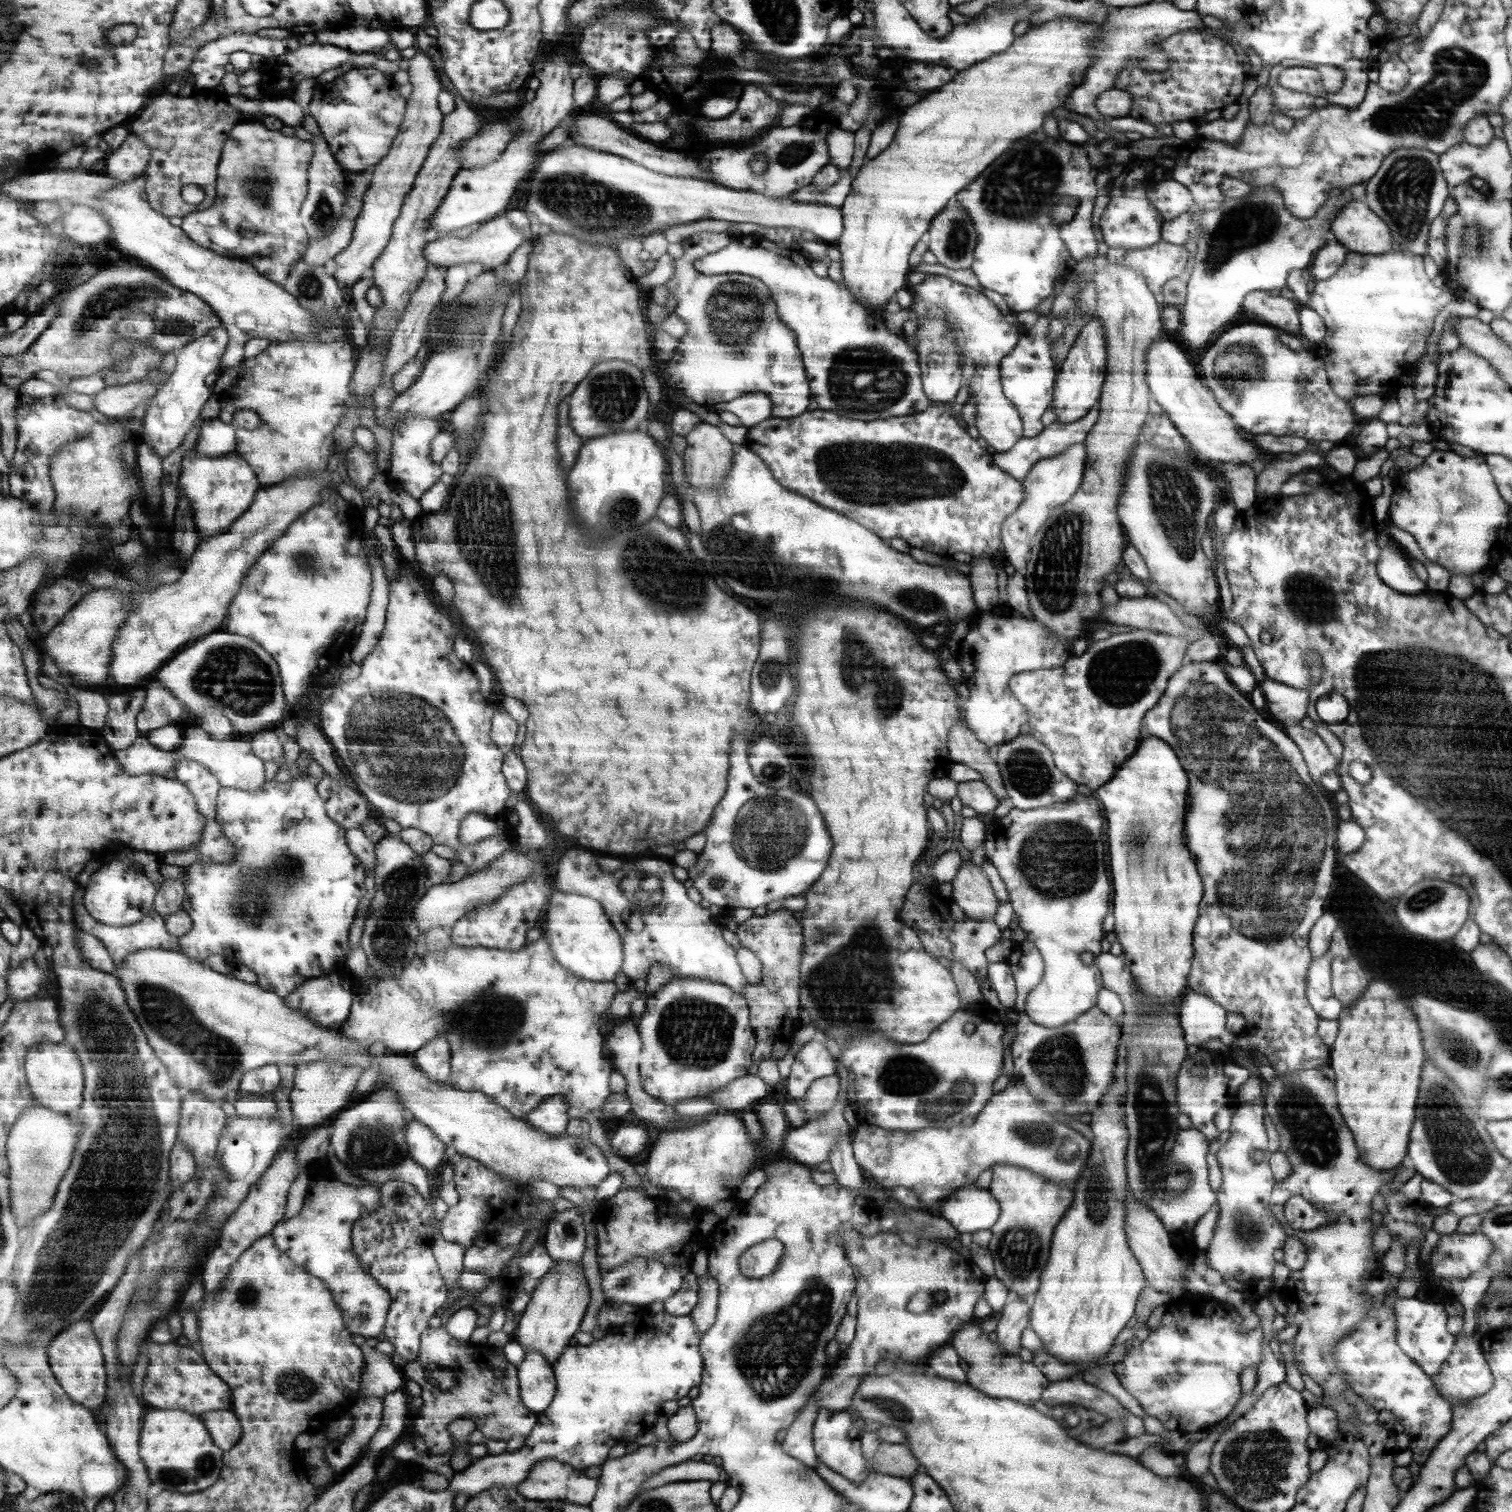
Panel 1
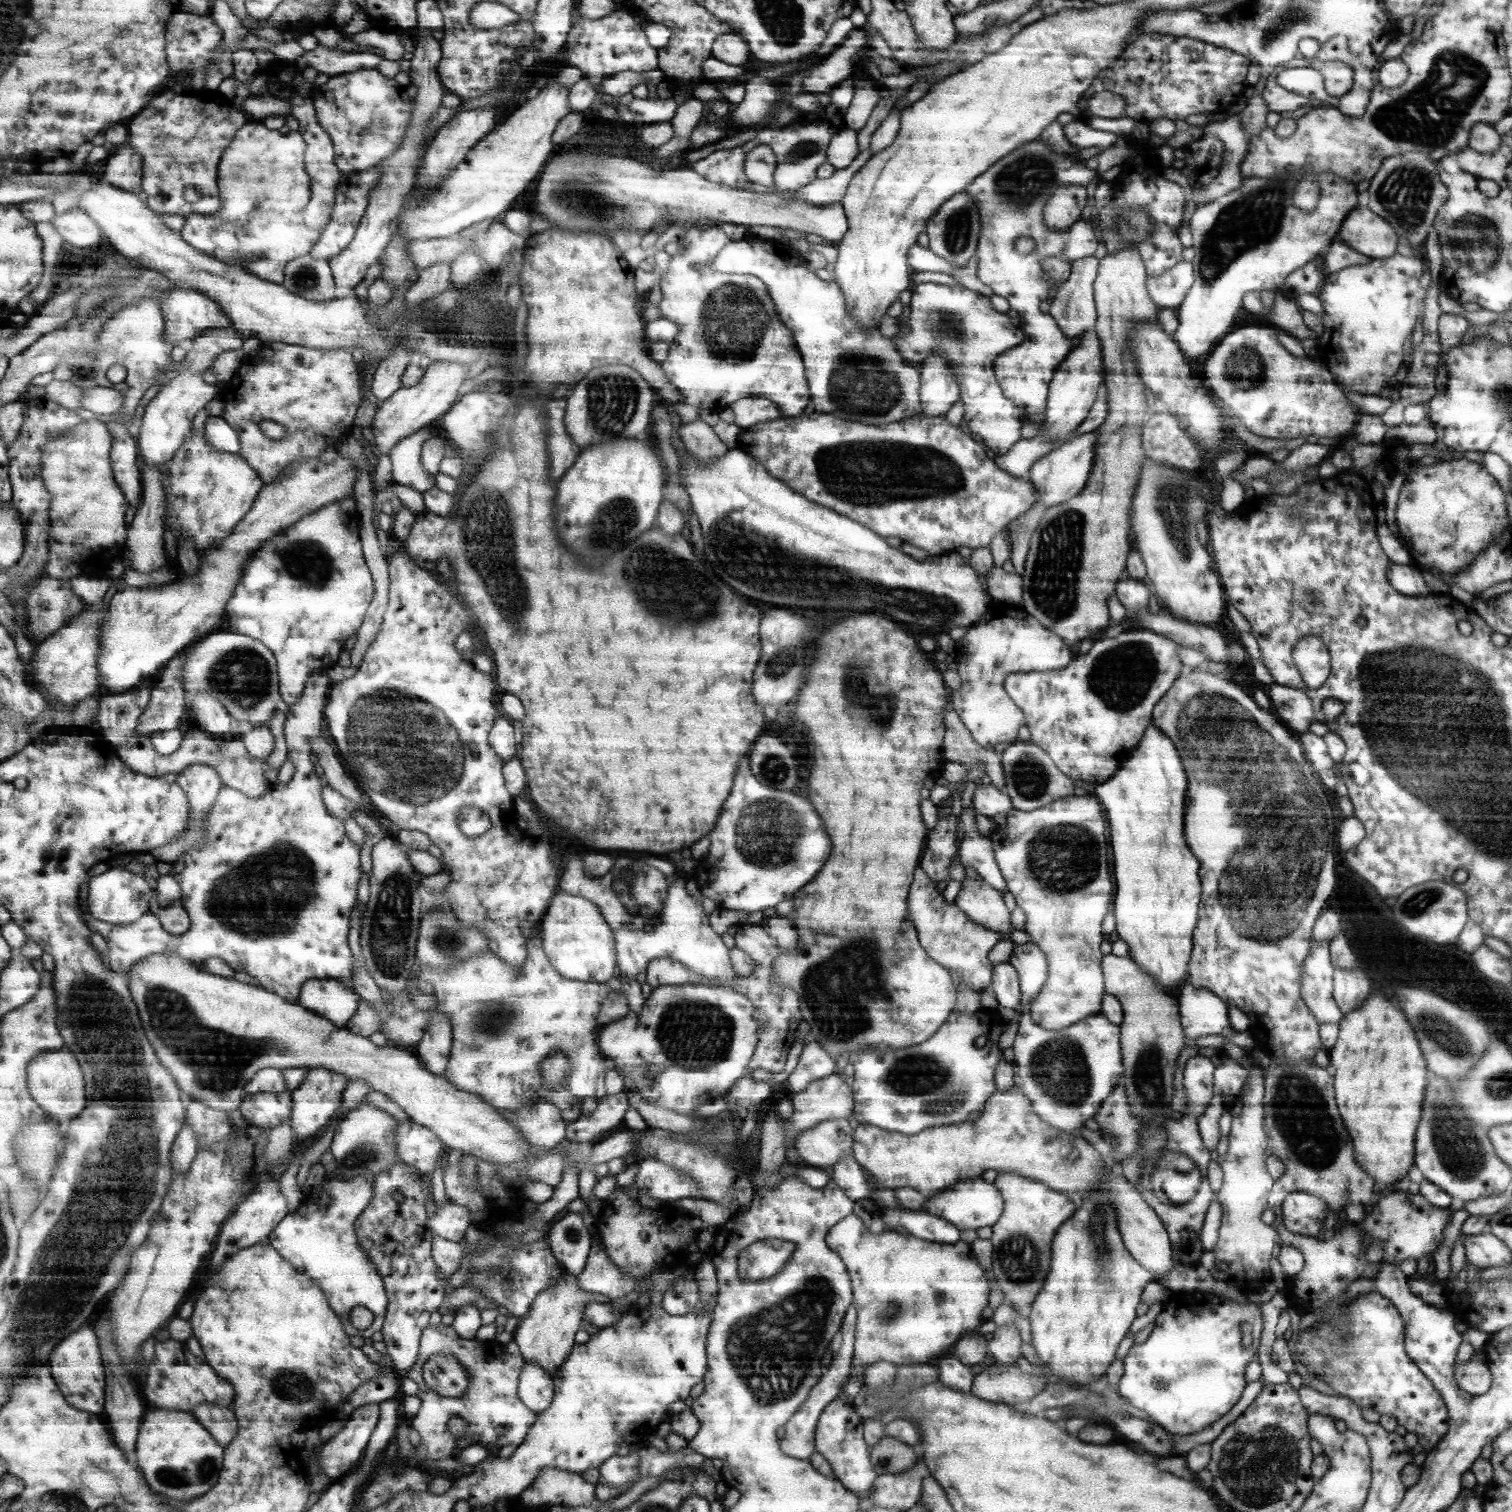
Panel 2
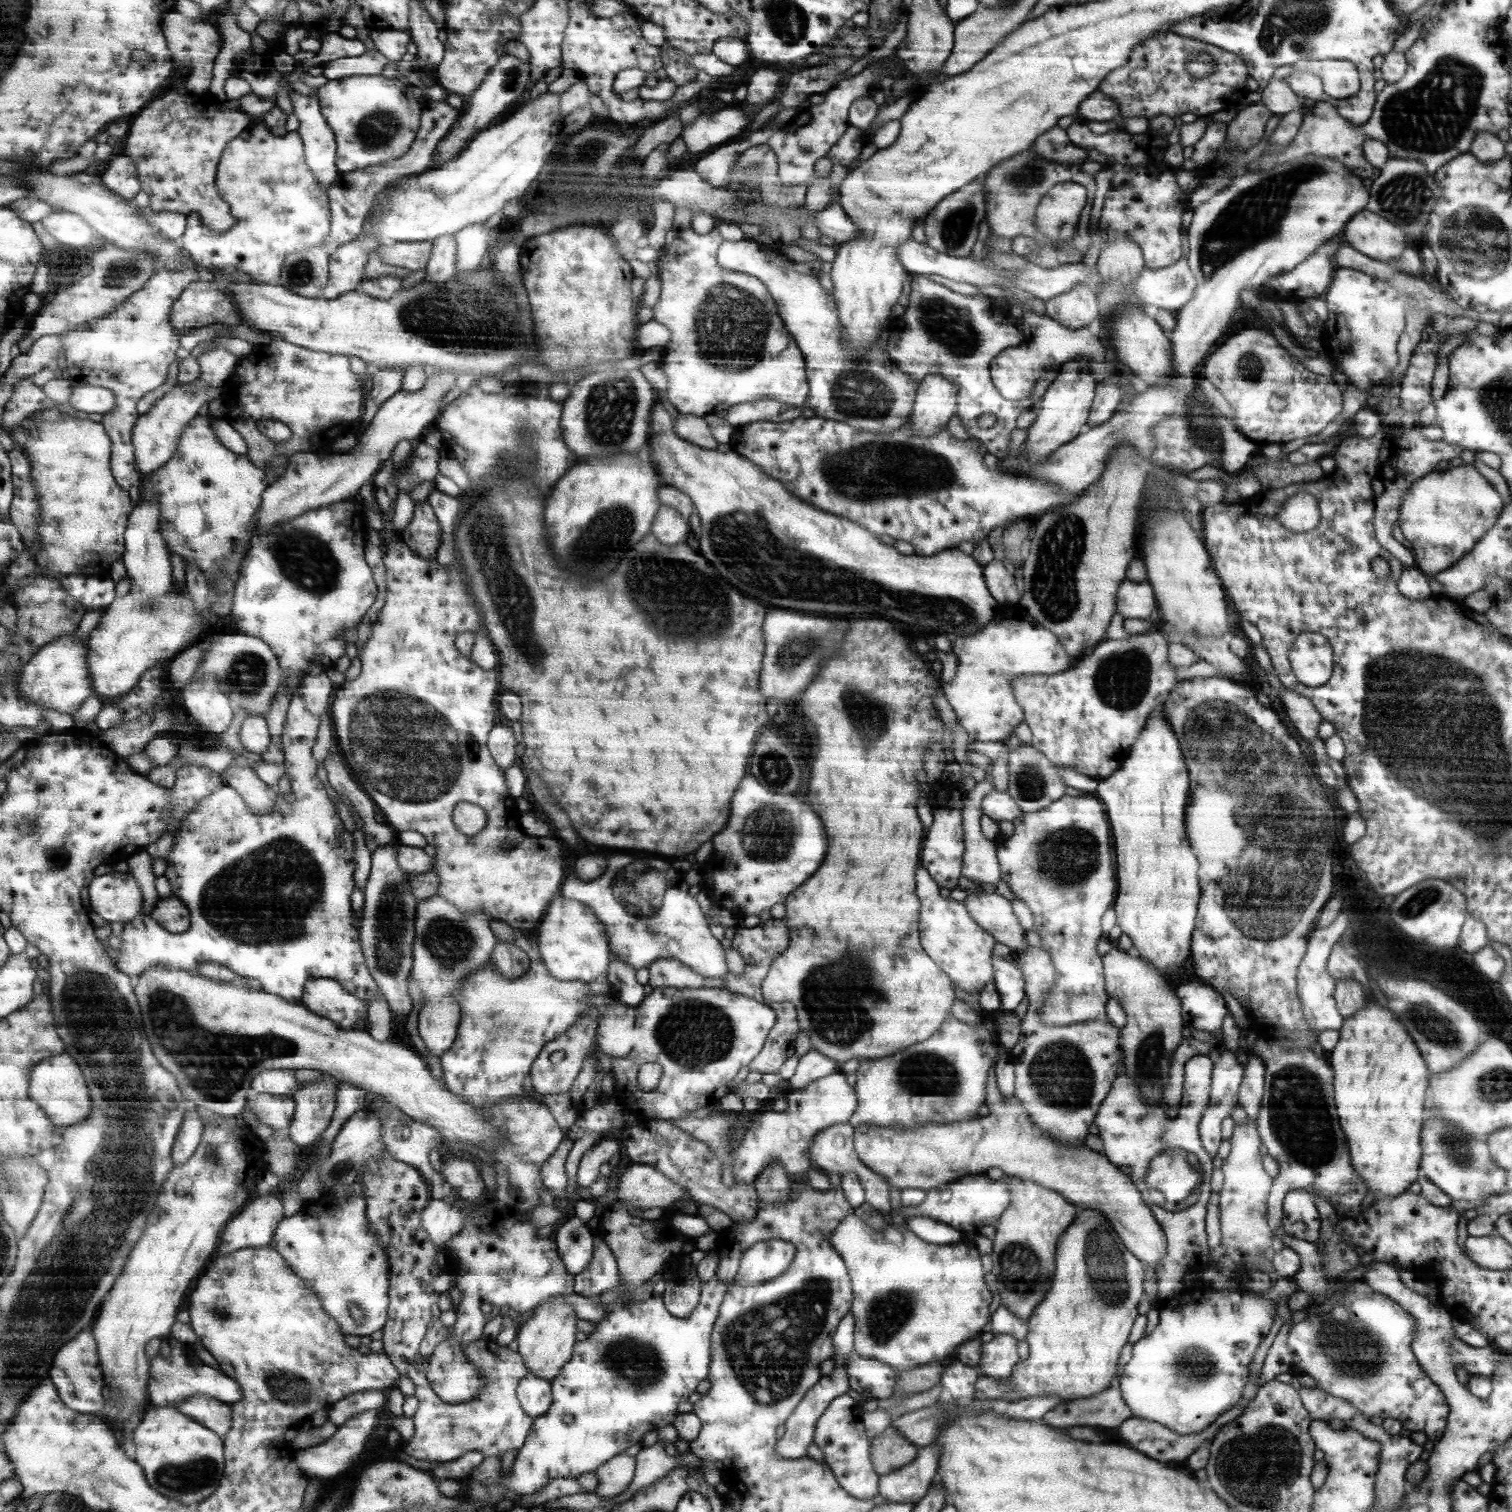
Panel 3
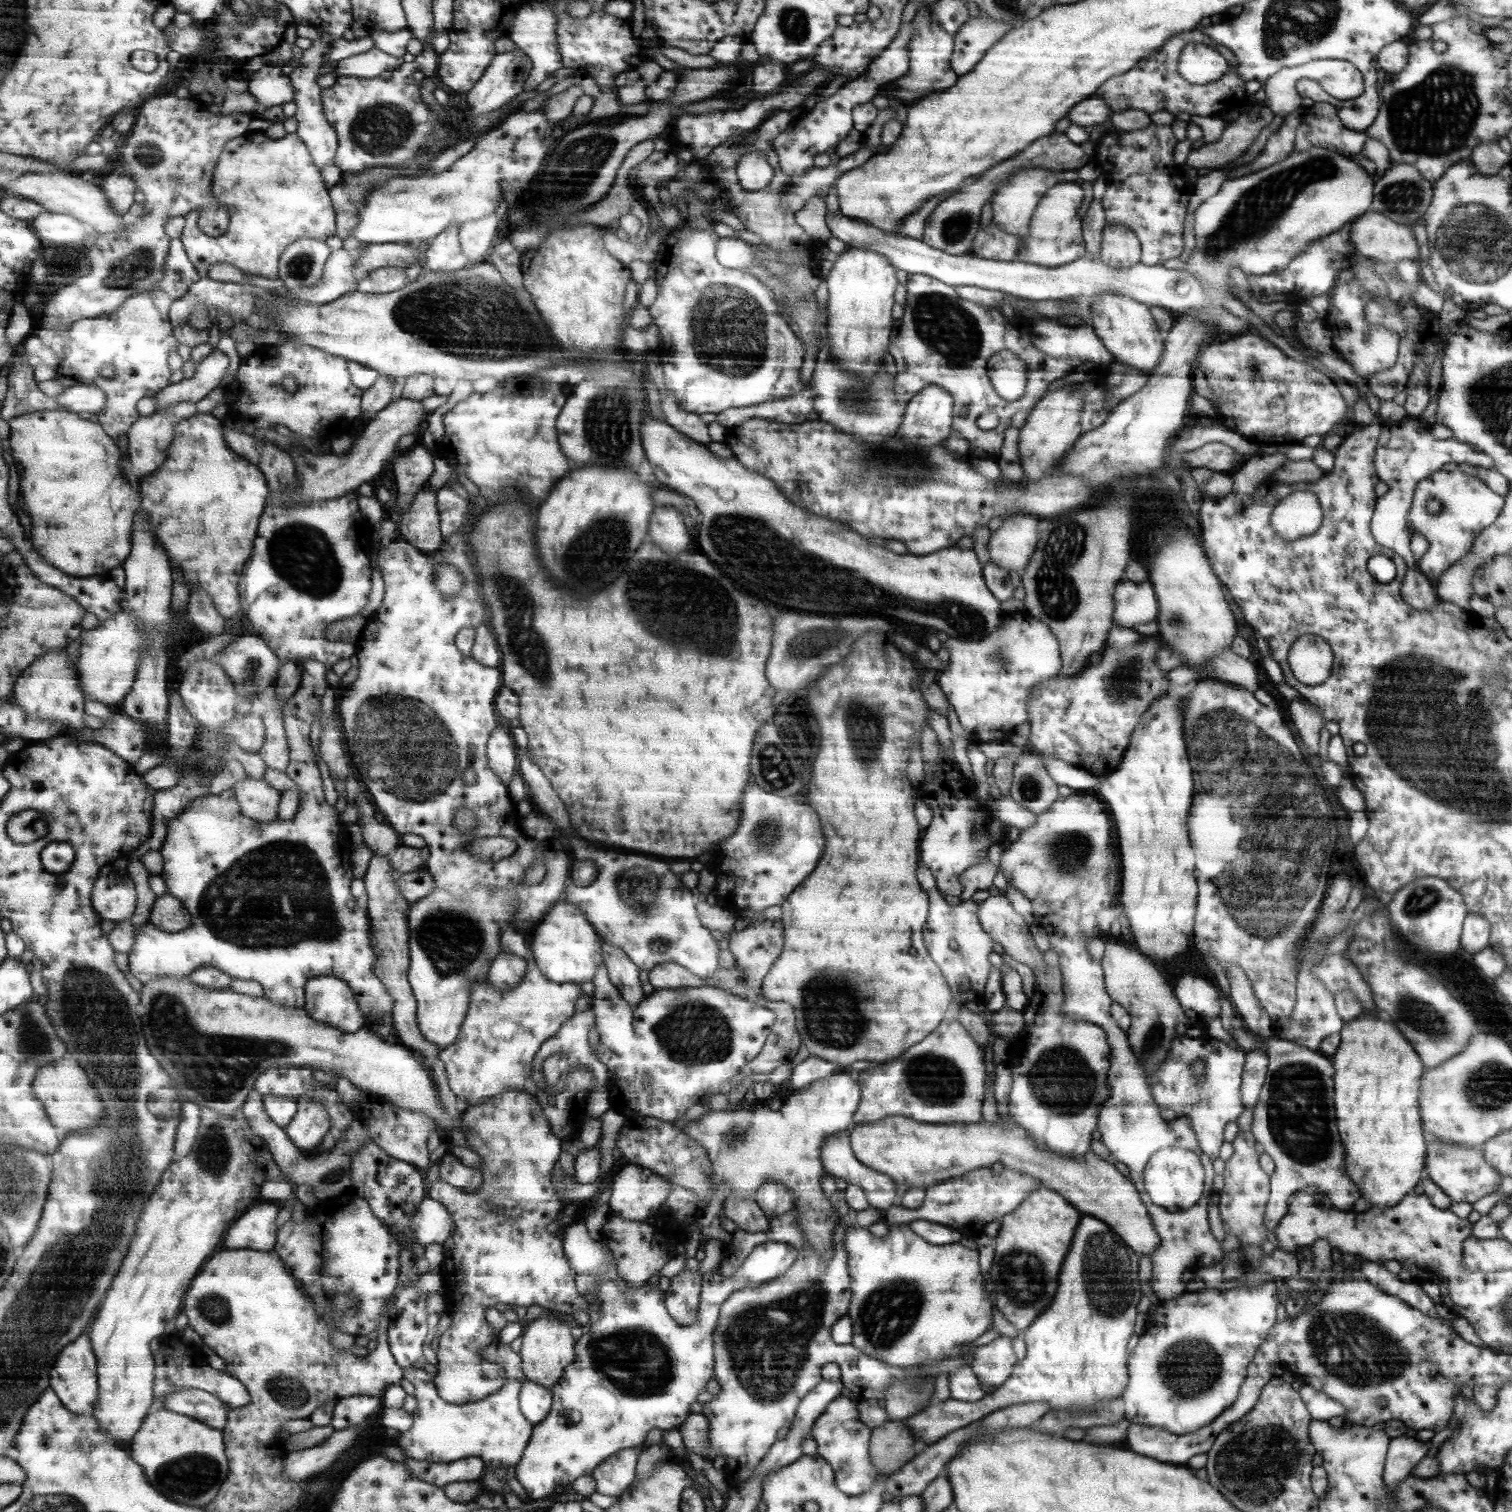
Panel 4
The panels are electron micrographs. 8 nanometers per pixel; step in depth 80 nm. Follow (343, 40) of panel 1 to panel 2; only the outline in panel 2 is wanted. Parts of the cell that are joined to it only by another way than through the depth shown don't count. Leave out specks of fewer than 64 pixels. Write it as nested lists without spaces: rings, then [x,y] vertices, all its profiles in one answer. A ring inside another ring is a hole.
[[[367,30],[367,32],[357,32],[353,36],[345,34],[347,40],[353,40],[355,44],[359,44],[363,50],[367,50],[369,46],[381,48],[385,50],[383,57],[387,60],[401,60],[401,56],[405,54],[405,46],[403,46],[400,34],[388,33],[380,30]]]

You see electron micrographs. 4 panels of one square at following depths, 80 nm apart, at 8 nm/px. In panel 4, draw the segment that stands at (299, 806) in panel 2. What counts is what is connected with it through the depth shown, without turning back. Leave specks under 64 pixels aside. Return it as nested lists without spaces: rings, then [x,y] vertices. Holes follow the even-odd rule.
[[[308,660],[303,664],[300,686],[283,708],[286,737],[291,755],[286,774],[300,790],[300,807],[292,819],[285,820],[283,817],[277,817],[274,821],[262,823],[250,816],[245,816],[235,789],[230,788],[219,794],[194,800],[186,811],[180,813],[177,818],[169,822],[169,835],[167,835],[166,843],[161,852],[165,859],[165,868],[160,875],[167,883],[168,894],[181,900],[183,906],[192,914],[192,925],[187,930],[170,933],[156,928],[149,922],[141,924],[135,930],[134,945],[128,956],[128,969],[143,984],[157,976],[181,978],[185,975],[189,976],[191,972],[195,972],[201,966],[213,966],[227,973],[231,978],[260,982],[264,986],[265,995],[280,1005],[304,1008],[306,1003],[306,982],[315,977],[336,976],[344,980],[357,996],[359,1006],[366,1014],[367,1024],[365,1024],[365,1028],[372,1030],[371,1022],[373,1022],[373,1019],[382,1017],[383,1013],[392,1014],[394,998],[387,992],[387,987],[383,984],[383,981],[375,974],[376,956],[371,946],[371,919],[369,918],[368,909],[361,908],[355,901],[353,894],[351,894],[351,884],[353,884],[354,879],[354,864],[351,856],[354,851],[354,845],[351,842],[351,838],[349,838],[349,833],[346,832],[348,825],[339,818],[340,811],[338,807],[332,806],[325,800],[325,792],[327,790],[323,789],[323,780],[321,779],[322,764],[315,760],[317,754],[313,750],[313,744],[311,744],[311,726],[313,726],[313,722],[317,718],[317,712],[321,708],[321,698],[327,694],[327,690],[332,688],[327,683],[327,672],[329,670],[328,666],[315,660]]]

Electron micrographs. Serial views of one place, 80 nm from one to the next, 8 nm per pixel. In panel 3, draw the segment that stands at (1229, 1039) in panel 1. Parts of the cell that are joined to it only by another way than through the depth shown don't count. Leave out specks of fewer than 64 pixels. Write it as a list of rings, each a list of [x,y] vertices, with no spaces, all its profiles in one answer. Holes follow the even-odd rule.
[[[1196,979],[1176,986],[1180,999],[1181,1018],[1189,1031],[1203,1031],[1210,1034],[1221,1029],[1223,1016],[1228,1013],[1223,997],[1213,987]]]

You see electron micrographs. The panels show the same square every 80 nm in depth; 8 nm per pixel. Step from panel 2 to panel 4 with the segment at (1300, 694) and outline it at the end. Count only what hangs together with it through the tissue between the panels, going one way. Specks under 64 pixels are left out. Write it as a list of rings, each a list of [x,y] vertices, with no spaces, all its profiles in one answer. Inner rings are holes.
[[[1292,699],[1287,706],[1289,720],[1297,728],[1297,734],[1305,746],[1313,754],[1318,754],[1319,730],[1324,725],[1324,720],[1320,713],[1316,712],[1313,707],[1299,699]]]

